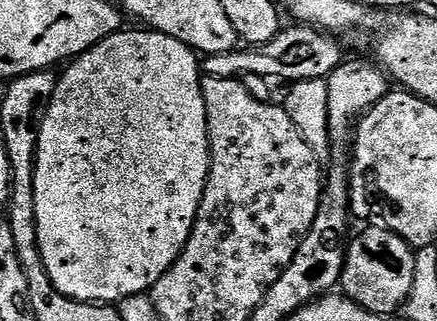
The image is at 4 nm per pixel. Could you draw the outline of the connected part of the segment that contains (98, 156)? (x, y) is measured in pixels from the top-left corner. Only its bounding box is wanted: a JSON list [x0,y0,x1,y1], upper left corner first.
[32,29,208,305]

